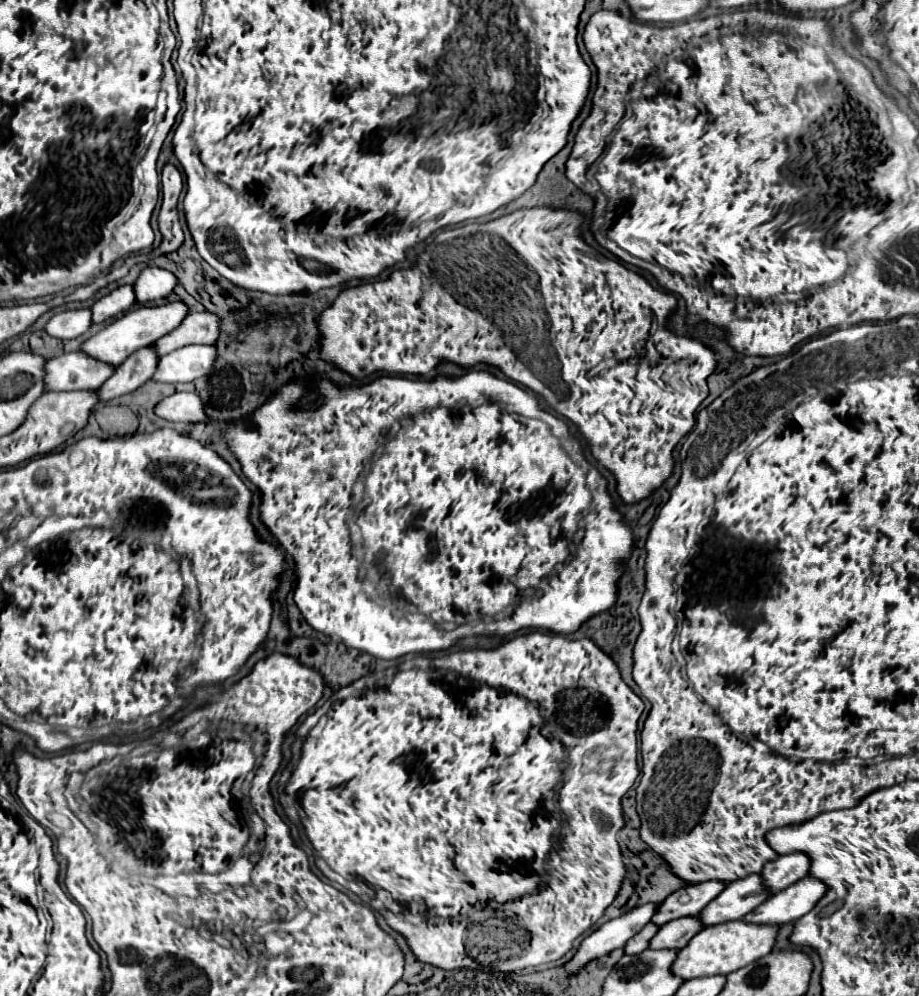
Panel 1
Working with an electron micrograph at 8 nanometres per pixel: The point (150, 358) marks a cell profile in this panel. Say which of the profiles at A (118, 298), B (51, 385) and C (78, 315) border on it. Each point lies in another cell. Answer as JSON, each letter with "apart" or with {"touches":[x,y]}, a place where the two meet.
{"A":"apart","B":{"touches":[106,378]},"C":"apart"}

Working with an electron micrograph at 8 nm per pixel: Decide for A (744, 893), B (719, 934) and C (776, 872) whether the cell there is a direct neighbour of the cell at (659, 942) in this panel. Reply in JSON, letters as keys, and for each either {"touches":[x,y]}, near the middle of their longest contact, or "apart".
{"A":{"touches":[699,921]},"B":{"touches":[690,939]},"C":"apart"}

